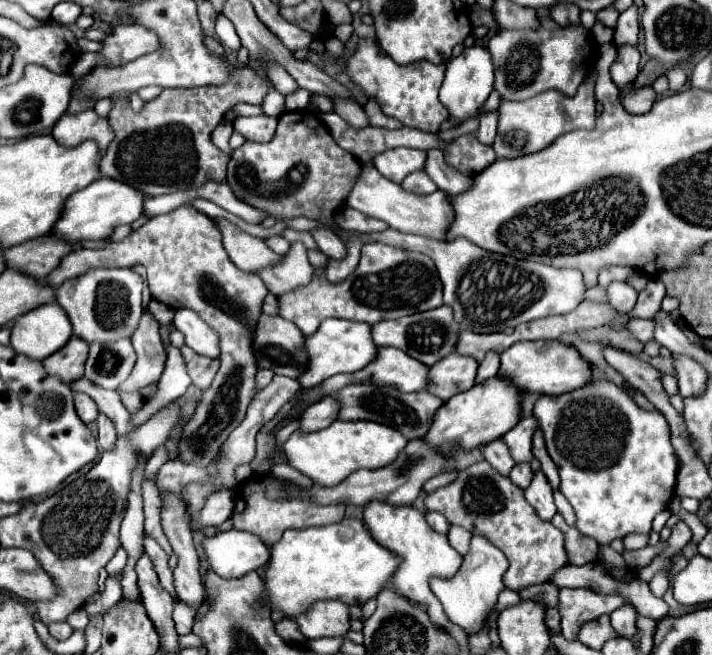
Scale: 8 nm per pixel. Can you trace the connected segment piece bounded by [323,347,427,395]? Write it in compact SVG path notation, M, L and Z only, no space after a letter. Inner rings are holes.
M381 347L377 349L375 359L361 371L329 377L327 379L329 385L325 385L323 381L323 395L329 395L351 383L391 385L405 393L421 391L425 389L425 377L427 377L427 365L411 359L407 353L395 347Z

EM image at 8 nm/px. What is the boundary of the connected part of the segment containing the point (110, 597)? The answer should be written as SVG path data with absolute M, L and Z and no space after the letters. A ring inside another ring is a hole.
M121 573L119 575L109 575L105 581L105 589L101 591L101 603L103 603L103 611L107 611L109 607L113 607L123 595L121 595Z

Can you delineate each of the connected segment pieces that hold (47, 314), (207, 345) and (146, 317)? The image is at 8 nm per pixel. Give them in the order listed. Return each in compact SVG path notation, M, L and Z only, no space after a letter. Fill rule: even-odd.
M43 303L33 311L21 315L11 329L11 347L29 357L43 361L71 337L71 323L67 313L55 303Z
M179 309L175 313L173 325L185 335L185 343L199 355L219 357L219 335L213 327L209 327L195 311Z
M151 311L143 313L131 341L137 353L137 363L129 379L119 387L125 391L137 391L139 387L157 383L165 365L165 351L159 339L159 323Z

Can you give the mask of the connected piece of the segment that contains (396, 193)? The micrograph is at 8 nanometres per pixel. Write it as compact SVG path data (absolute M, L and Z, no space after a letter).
M371 163L361 165L361 175L357 175L351 193L345 199L345 205L361 211L367 217L381 219L389 227L405 233L415 233L415 235L425 235L431 239L445 239L445 231L453 219L451 205L447 203L447 195L443 191L435 191L431 195L411 195L409 191L403 191L401 185L391 183L385 179Z

